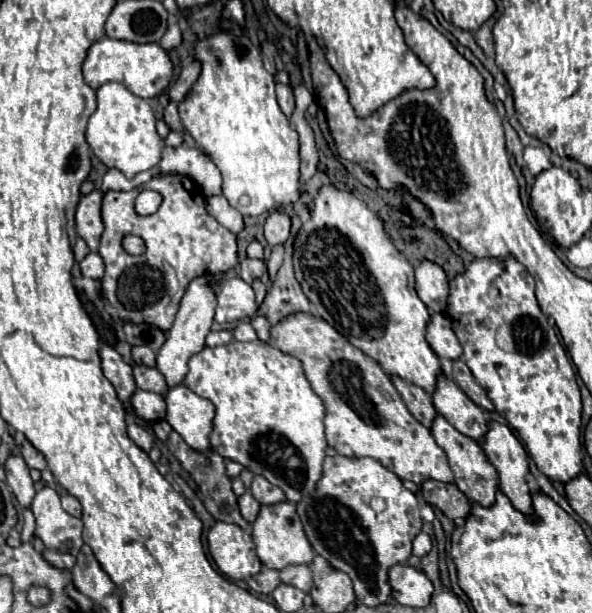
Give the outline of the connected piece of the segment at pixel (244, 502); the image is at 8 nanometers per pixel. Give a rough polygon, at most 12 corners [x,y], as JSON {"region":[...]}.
{"region":[[247,491],[239,497],[243,519],[253,523],[261,505]]}

